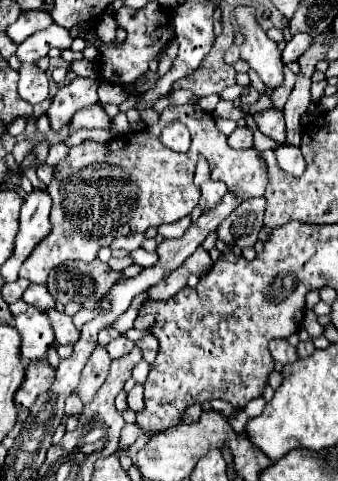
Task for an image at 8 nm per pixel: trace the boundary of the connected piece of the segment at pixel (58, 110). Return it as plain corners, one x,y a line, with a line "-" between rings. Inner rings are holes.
75,77
69,85
61,87
53,97
53,103
47,111
51,129
61,129
73,117
73,113
85,105
97,103
97,83
95,79

